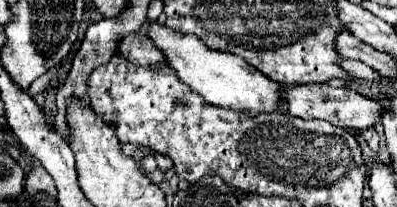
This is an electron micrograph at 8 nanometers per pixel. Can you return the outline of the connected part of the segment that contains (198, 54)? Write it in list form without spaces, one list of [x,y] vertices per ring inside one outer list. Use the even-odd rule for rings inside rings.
[[[147,20],[149,40],[161,48],[167,64],[177,72],[179,80],[185,82],[191,90],[195,90],[201,98],[205,98],[213,106],[223,106],[231,110],[247,110],[249,114],[259,112],[275,112],[281,102],[281,84],[269,80],[261,72],[257,72],[251,64],[241,60],[237,54],[211,50],[193,34],[179,34],[159,24],[157,20]]]

